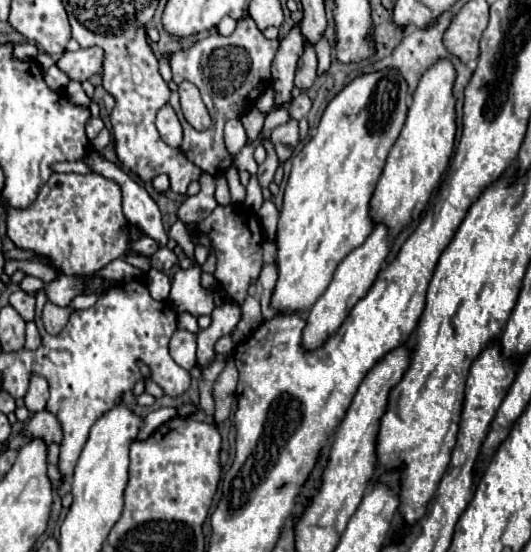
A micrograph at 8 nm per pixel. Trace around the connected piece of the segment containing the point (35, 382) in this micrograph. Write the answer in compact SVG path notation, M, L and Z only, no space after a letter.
M32 373L30 377L30 387L24 395L24 401L26 401L26 409L30 413L36 413L36 411L42 411L46 407L46 401L48 401L48 383L44 377Z

